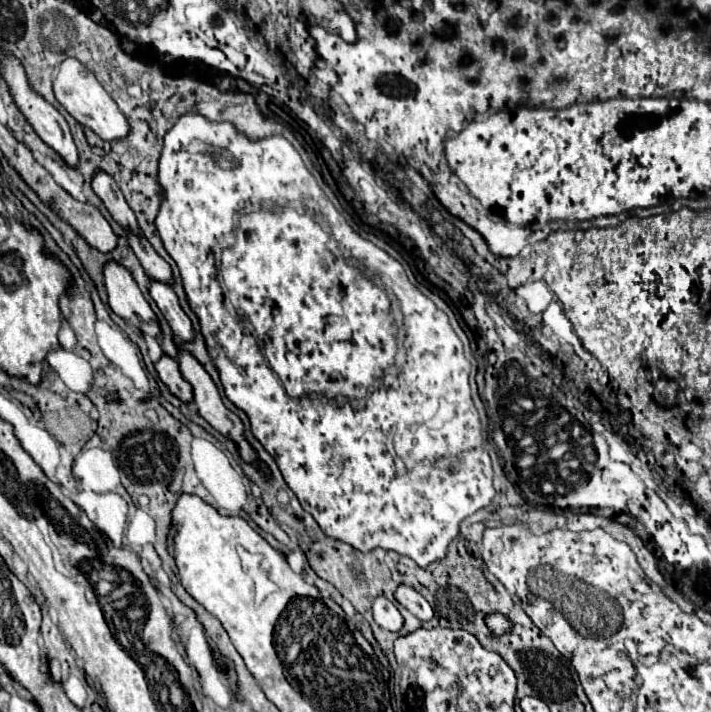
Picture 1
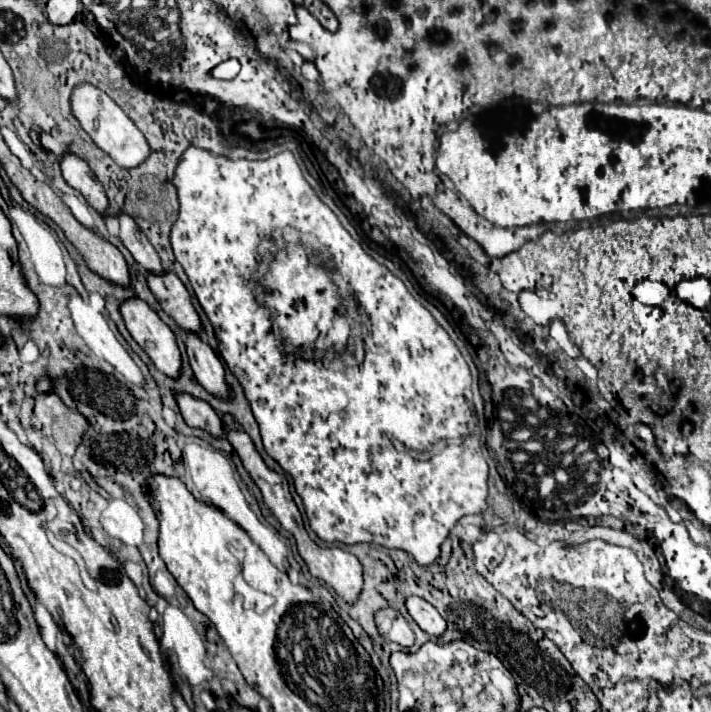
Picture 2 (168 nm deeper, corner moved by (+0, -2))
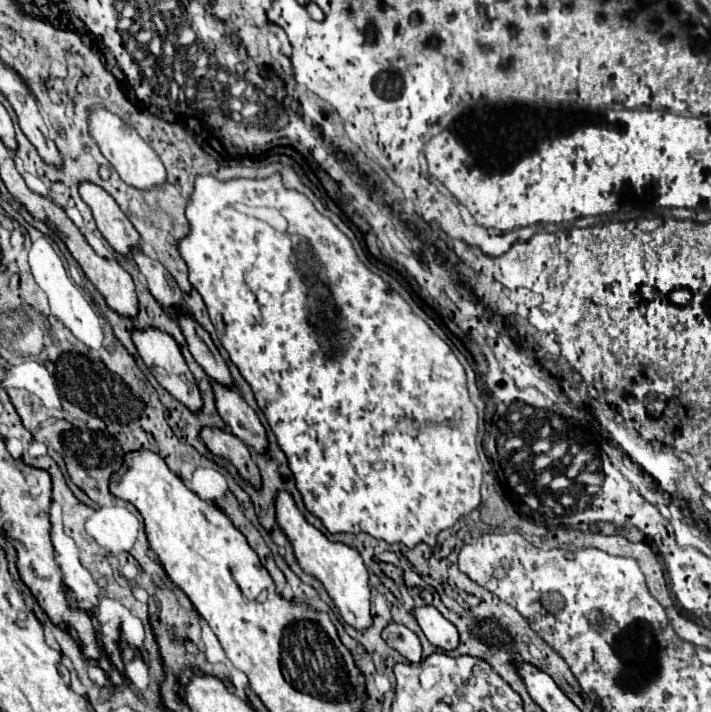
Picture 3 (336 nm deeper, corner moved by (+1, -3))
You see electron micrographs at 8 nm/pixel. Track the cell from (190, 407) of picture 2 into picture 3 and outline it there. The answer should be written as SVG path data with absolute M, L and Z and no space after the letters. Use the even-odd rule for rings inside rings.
M202 429L200 437L214 455L226 457L232 465L236 465L236 469L246 481L258 487L260 483L258 467L250 455L250 449L238 437L232 437L232 433L222 429Z

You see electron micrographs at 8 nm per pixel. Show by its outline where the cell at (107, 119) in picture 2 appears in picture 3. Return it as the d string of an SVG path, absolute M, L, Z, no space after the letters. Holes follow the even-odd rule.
M92 107L88 111L88 129L90 129L92 139L100 147L100 153L110 161L110 165L116 169L116 173L120 175L122 181L126 181L128 185L138 187L138 189L152 189L154 185L166 181L166 169L164 169L160 157L156 155L156 151L136 133L136 129L126 125L116 113L112 113L104 107L100 107L100 109Z

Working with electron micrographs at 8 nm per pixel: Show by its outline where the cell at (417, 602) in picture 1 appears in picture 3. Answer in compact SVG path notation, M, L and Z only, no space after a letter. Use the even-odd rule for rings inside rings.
M432 605L416 607L414 615L426 639L432 645L440 647L442 651L452 651L458 645L458 629L448 619L444 619L436 607Z

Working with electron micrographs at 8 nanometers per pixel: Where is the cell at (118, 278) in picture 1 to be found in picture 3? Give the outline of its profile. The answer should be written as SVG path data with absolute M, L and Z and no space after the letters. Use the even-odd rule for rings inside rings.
M134 329L132 331L132 341L142 357L142 361L146 363L146 367L150 369L150 373L158 379L158 383L172 395L176 397L180 403L184 403L188 409L198 411L202 407L202 399L200 399L200 391L198 385L180 353L180 347L176 345L174 337L168 333L160 333L160 329Z

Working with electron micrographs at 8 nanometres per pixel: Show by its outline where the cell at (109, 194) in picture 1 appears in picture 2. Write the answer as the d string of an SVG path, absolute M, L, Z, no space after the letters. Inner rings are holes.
M119 214L119 222L121 222L119 238L125 244L125 248L131 252L131 256L137 260L137 264L141 264L151 274L159 274L159 276L165 274L165 268L161 266L161 260L159 260L155 248L149 244L149 240L141 232L141 228L137 228L135 220L131 216Z

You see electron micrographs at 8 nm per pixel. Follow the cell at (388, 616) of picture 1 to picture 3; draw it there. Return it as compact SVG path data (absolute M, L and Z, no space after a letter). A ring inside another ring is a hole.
M390 621L384 631L382 631L384 641L396 649L398 653L402 653L410 663L420 663L422 661L422 647L418 637L404 625Z

